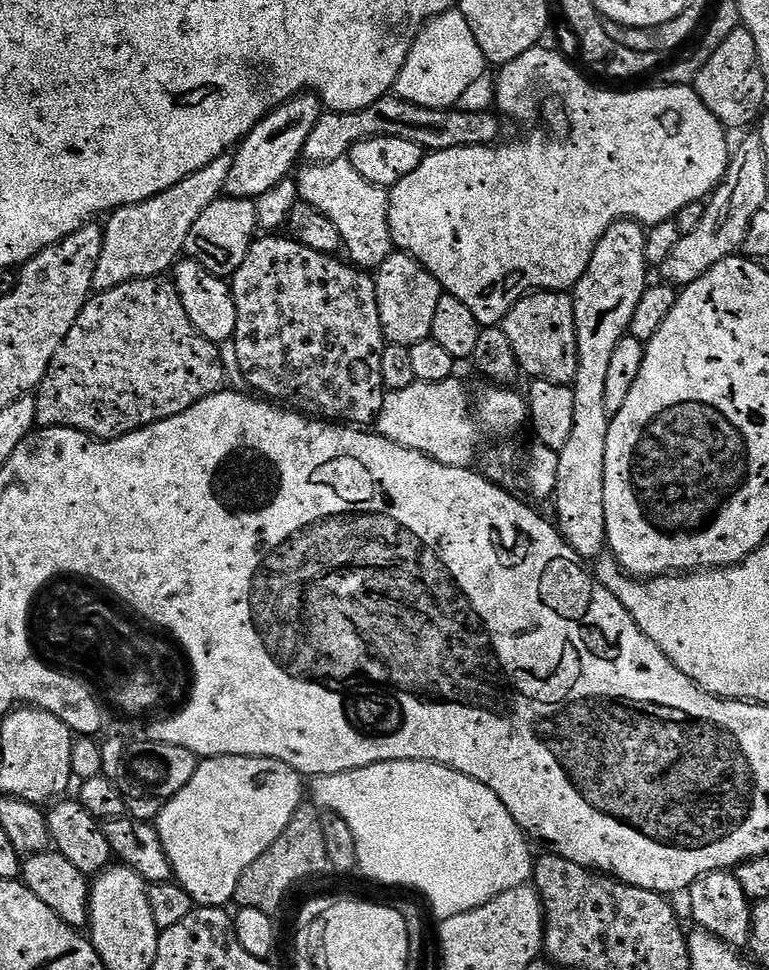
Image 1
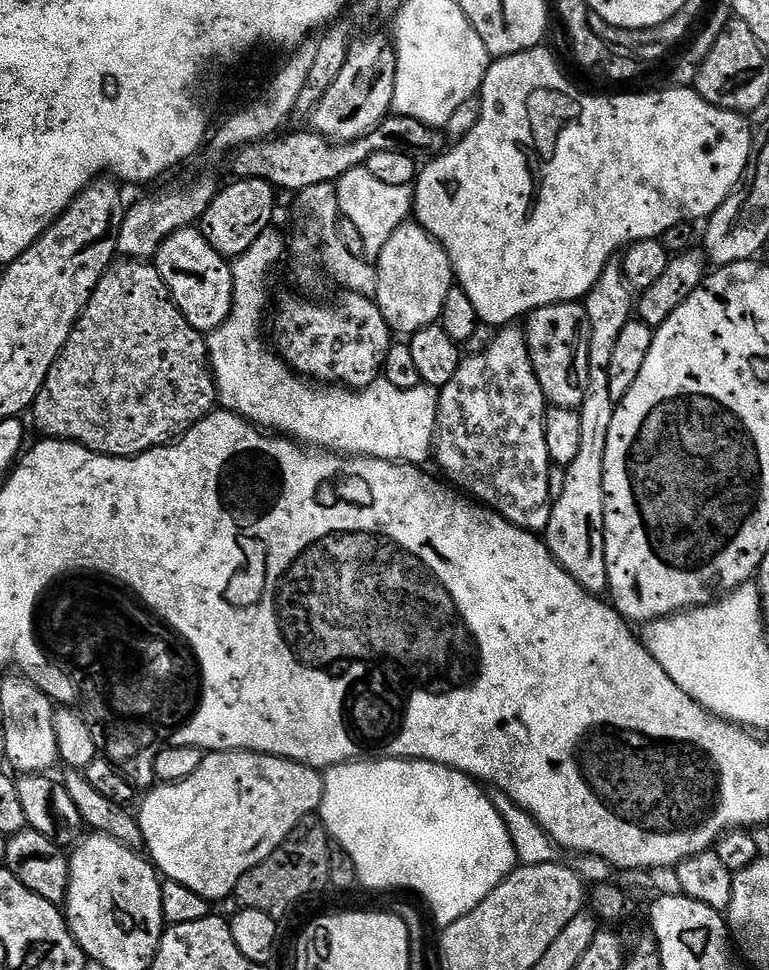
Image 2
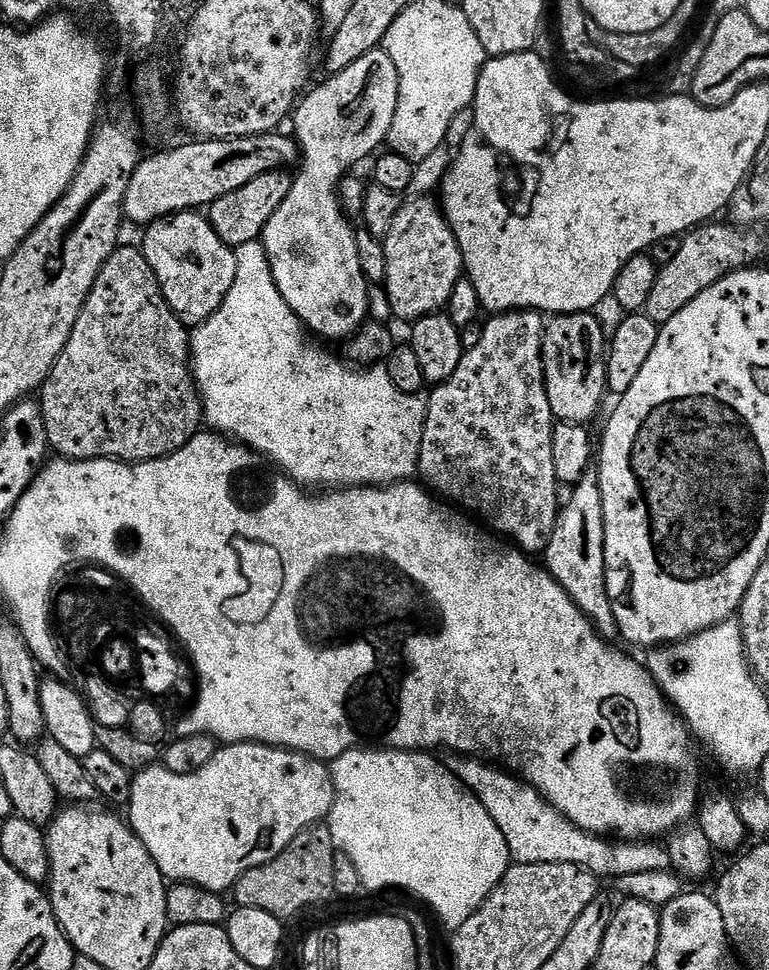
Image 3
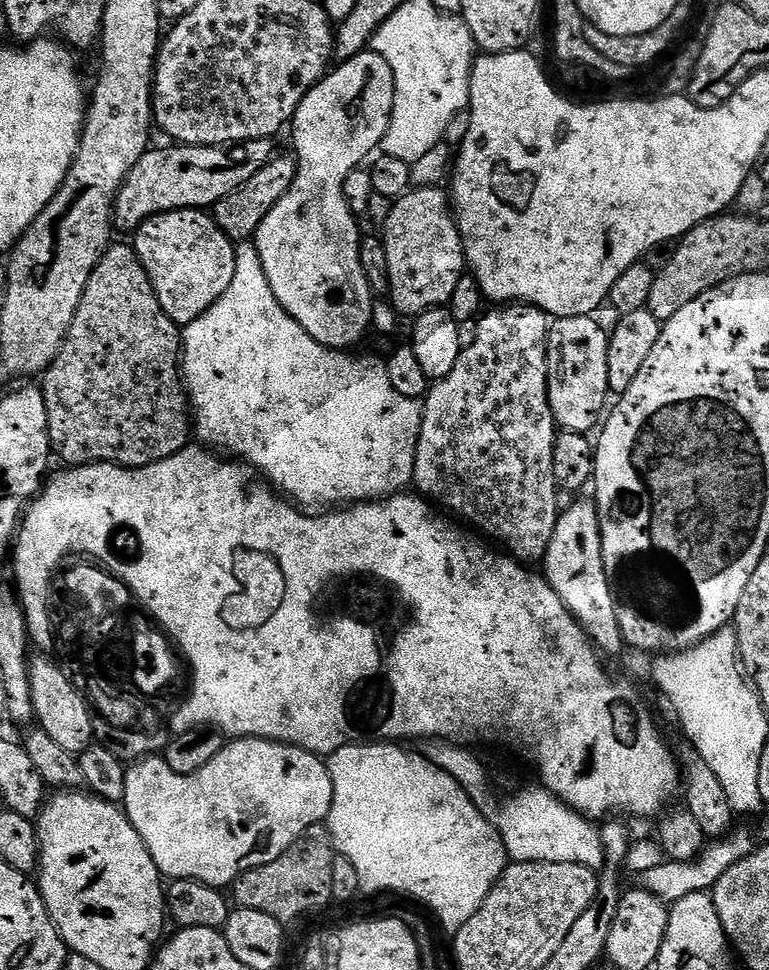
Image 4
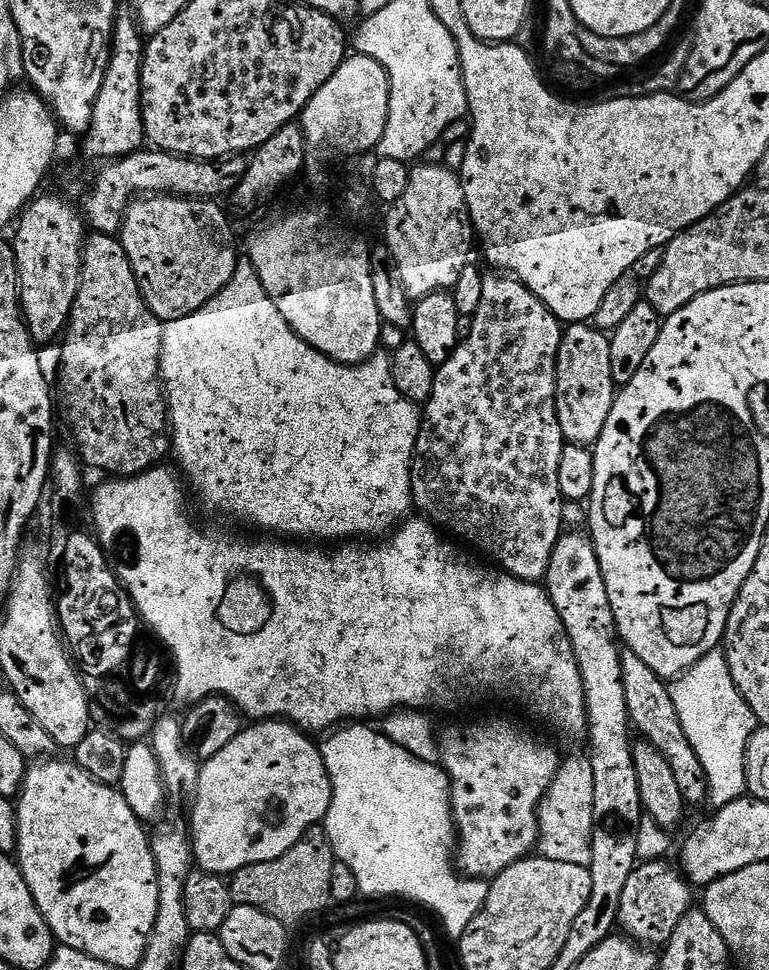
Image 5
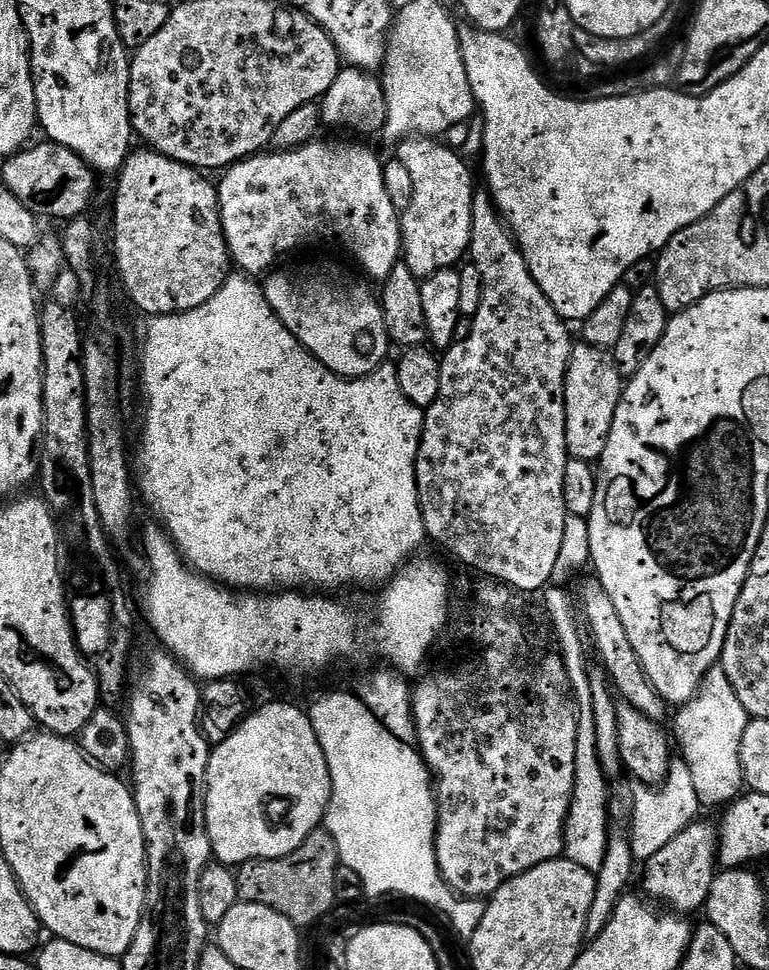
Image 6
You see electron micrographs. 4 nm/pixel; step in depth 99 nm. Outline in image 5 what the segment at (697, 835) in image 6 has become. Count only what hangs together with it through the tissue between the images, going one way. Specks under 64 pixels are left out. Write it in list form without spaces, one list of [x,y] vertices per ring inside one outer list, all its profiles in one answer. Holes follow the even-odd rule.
[[[661,858],[641,863],[634,870],[634,874],[630,874],[630,882],[626,882],[626,890],[622,892],[619,923],[631,939],[644,946],[667,945],[674,930],[678,930],[685,916],[694,908],[693,885],[675,863],[672,865],[667,864],[668,862]]]

